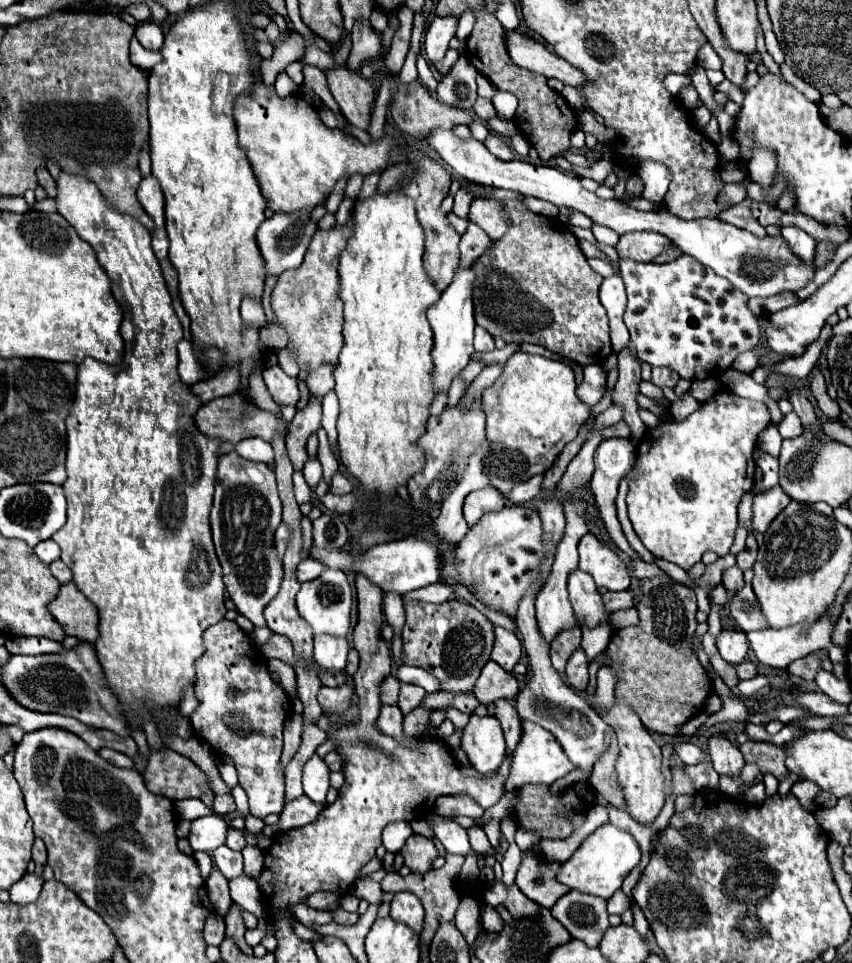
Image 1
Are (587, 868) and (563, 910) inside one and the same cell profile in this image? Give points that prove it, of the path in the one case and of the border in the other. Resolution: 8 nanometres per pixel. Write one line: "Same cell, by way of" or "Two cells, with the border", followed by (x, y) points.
Two cells, with the border (571, 890), (578, 890), (582, 893), (597, 895), (598, 897), (603, 897), (605, 900), (607, 900)

